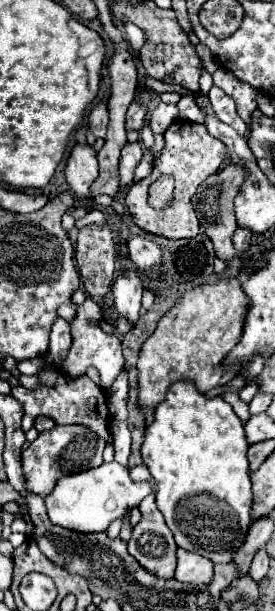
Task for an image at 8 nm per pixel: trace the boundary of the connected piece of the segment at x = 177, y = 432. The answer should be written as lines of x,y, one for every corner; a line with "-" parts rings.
189,380
175,382
167,390
167,398
157,406
153,422
147,426
141,456
157,486
157,508
165,516
179,548
197,552
213,564
231,562
235,558
251,524
253,496
247,448
249,442
243,432
243,422
223,398
205,398

